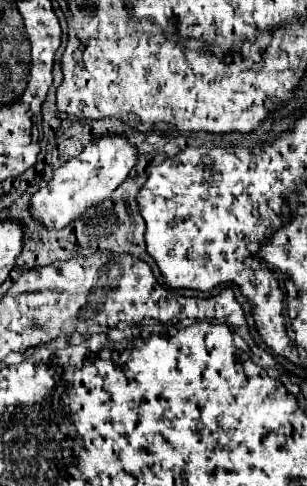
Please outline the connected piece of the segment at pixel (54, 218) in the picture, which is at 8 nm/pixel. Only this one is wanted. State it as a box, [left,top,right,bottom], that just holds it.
[29,136,137,230]

